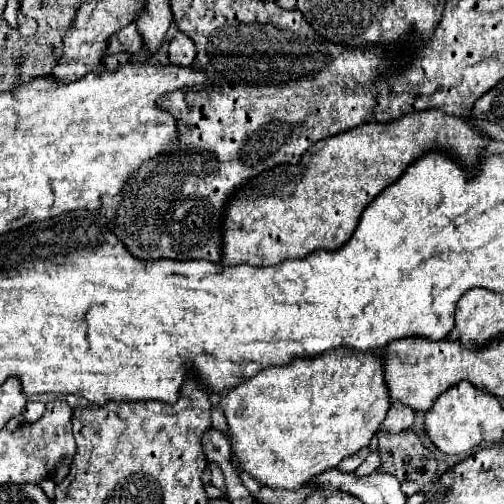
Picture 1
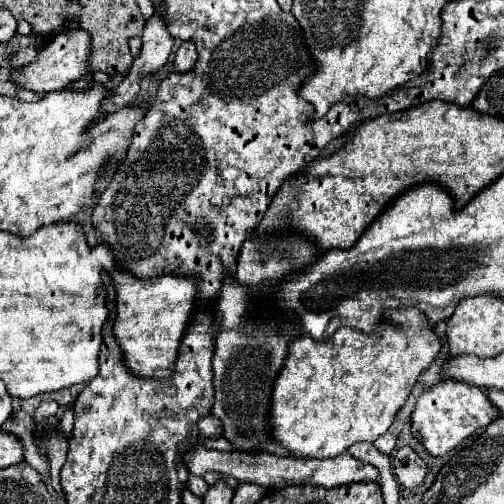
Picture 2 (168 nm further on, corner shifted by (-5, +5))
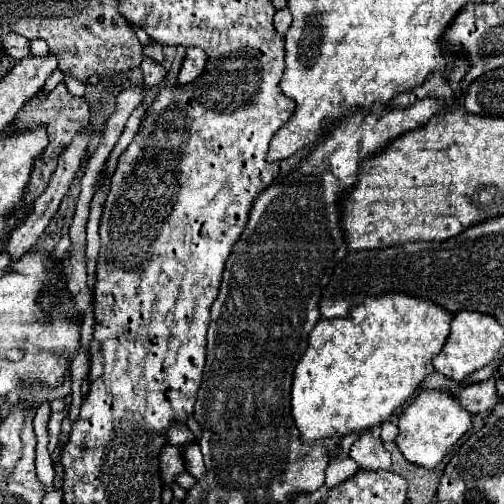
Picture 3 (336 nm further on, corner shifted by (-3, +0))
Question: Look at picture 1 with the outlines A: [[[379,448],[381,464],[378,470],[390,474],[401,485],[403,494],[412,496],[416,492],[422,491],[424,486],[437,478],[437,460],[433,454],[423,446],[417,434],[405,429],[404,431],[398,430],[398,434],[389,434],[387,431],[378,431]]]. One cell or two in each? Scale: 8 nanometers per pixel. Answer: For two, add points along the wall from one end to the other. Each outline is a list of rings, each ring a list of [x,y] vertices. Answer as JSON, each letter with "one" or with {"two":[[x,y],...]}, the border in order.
{"A":"one"}

